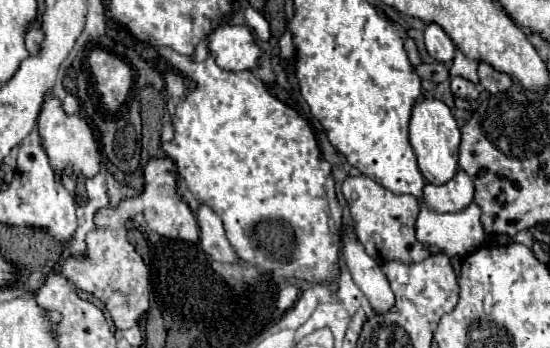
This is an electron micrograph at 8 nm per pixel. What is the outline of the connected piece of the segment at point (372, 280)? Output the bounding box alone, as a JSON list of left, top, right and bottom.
[342,224,394,312]

